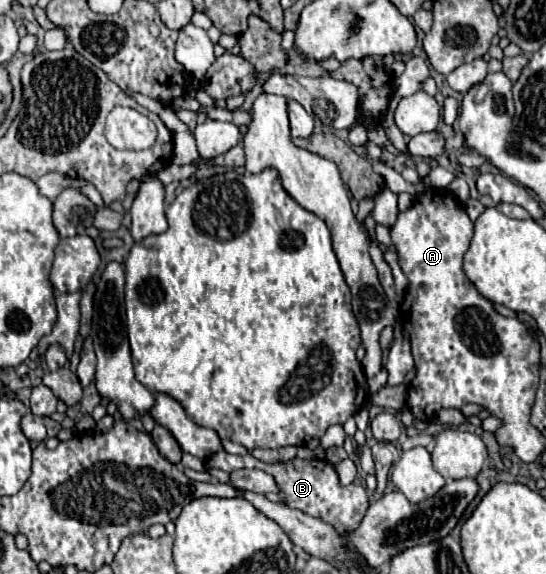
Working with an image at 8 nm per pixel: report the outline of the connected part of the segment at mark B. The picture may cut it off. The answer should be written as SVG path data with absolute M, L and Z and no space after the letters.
M219 451L215 453L209 461L207 461L207 467L209 469L223 469L223 471L233 471L233 469L243 469L243 467L249 467L249 469L261 469L269 475L273 475L277 487L279 487L279 497L283 501L283 505L291 507L291 509L299 509L311 517L317 517L317 519L323 519L327 525L331 525L345 541L347 549L349 551L357 551L353 541L351 541L351 531L355 531L355 527L359 527L359 523L363 521L363 515L367 513L367 507L369 507L369 495L367 495L367 489L363 485L341 485L339 481L339 475L337 475L337 469L335 465L331 465L329 461L323 461L323 459L293 459L289 463L263 463L263 461L257 461L253 455L229 455L227 451Z

